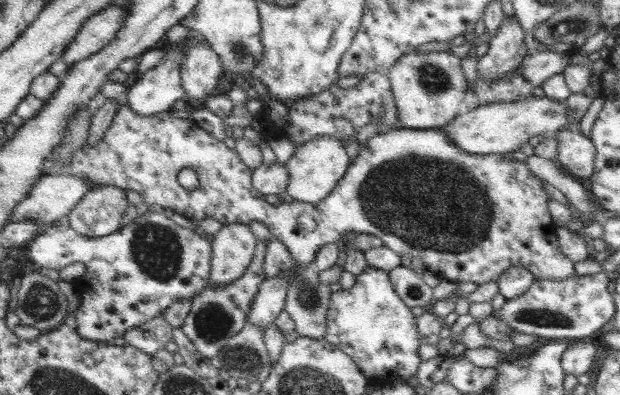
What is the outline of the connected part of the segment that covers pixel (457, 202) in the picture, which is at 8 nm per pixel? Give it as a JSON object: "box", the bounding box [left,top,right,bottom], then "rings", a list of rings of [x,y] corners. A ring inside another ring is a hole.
{"box":[60,104,575,328],"rings":[[[129,104],[119,109],[112,128],[100,143],[87,142],[76,152],[70,165],[65,165],[65,169],[60,171],[87,177],[95,188],[110,186],[138,191],[148,204],[169,207],[193,221],[211,217],[223,225],[249,224],[250,221],[264,223],[274,238],[288,245],[297,265],[291,275],[268,278],[262,284],[249,315],[249,322],[260,328],[270,327],[287,309],[293,275],[314,265],[318,252],[325,245],[335,244],[348,232],[375,235],[400,257],[420,257],[426,271],[433,272],[440,280],[471,281],[480,285],[497,281],[510,266],[529,269],[536,280],[560,281],[575,275],[573,262],[558,246],[556,227],[548,211],[548,202],[552,198],[544,190],[544,181],[534,175],[524,161],[514,160],[508,153],[468,153],[455,145],[442,130],[390,128],[368,139],[364,147],[360,145],[358,158],[350,165],[345,179],[320,204],[294,200],[272,205],[266,201],[266,194],[254,186],[254,172],[255,169],[244,163],[236,148],[230,149],[224,140],[210,135],[194,119],[182,119],[172,112],[144,116]],[[186,167],[194,169],[201,181],[200,187],[194,191],[188,191],[178,181],[178,173]]]}

